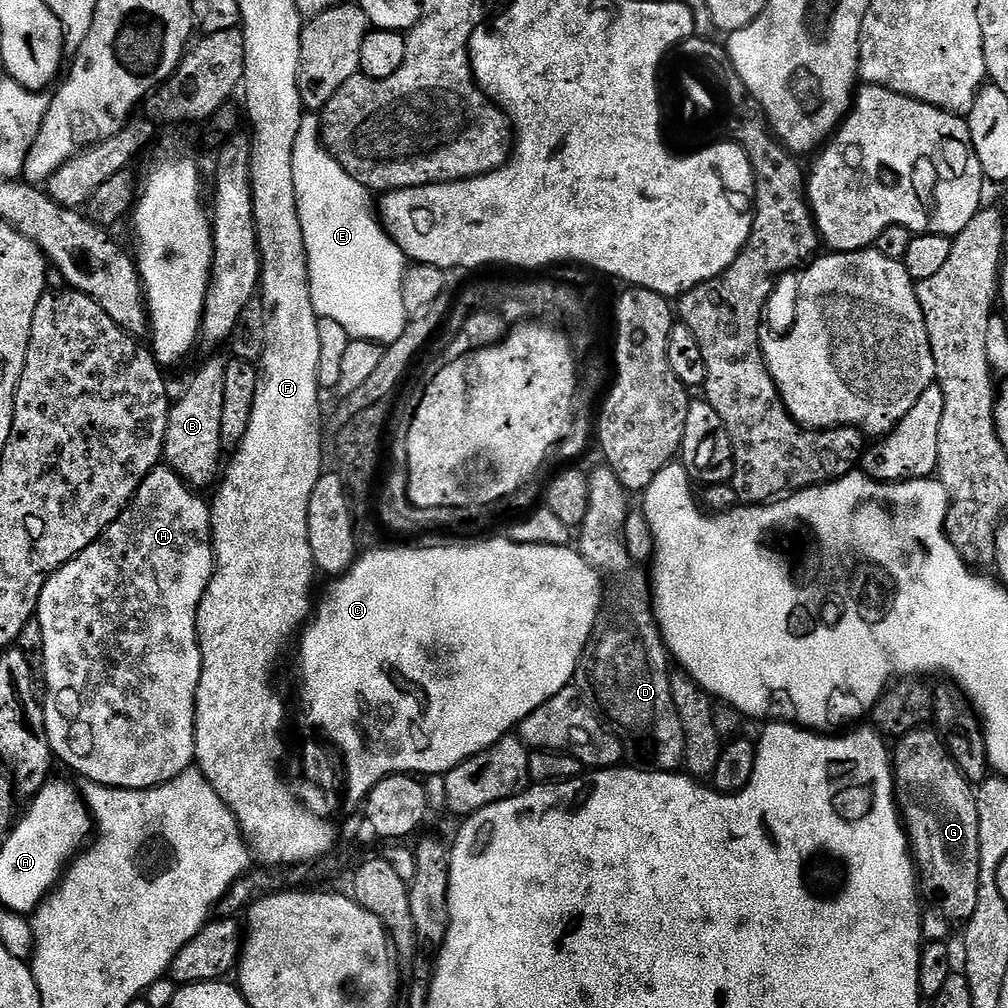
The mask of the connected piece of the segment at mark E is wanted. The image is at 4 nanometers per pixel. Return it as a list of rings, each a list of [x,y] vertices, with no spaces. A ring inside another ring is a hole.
[[[305,114],[302,126],[298,126],[298,138],[294,138],[294,190],[298,218],[302,222],[302,234],[308,255],[308,277],[314,310],[321,320],[333,320],[346,330],[353,340],[373,340],[387,346],[402,338],[410,313],[402,302],[402,282],[406,271],[404,252],[388,237],[388,231],[380,223],[374,211],[374,196],[362,186],[324,148],[320,139],[320,118]]]

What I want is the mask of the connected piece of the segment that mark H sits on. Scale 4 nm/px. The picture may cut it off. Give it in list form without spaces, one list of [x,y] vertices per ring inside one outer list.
[[[158,466],[145,480],[140,484],[136,496],[128,504],[128,509],[109,526],[100,539],[95,540],[90,546],[86,546],[86,550],[82,550],[69,564],[63,564],[54,575],[48,577],[46,586],[40,595],[40,601],[36,607],[35,619],[40,621],[42,626],[42,642],[44,643],[44,659],[42,667],[44,667],[44,684],[48,687],[48,693],[43,693],[42,703],[44,706],[44,721],[46,722],[46,734],[48,741],[52,747],[53,757],[57,761],[60,760],[68,768],[73,768],[80,776],[85,776],[85,781],[94,784],[107,784],[109,788],[156,788],[160,784],[165,784],[173,780],[178,774],[182,774],[190,767],[193,767],[196,758],[196,691],[198,690],[198,682],[202,674],[202,654],[200,653],[200,639],[196,633],[196,619],[198,618],[198,606],[202,602],[202,594],[206,594],[206,590],[212,581],[212,571],[216,569],[216,553],[212,550],[212,513],[203,495],[197,494],[193,489],[185,484],[184,479],[172,471],[167,466]]]

